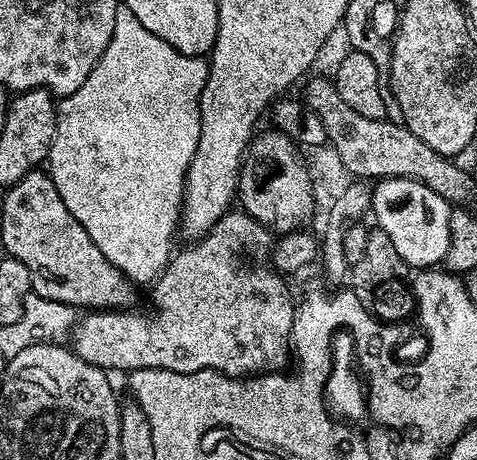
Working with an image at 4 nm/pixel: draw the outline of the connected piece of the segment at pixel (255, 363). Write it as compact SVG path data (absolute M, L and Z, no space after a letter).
M233 209L187 246L185 251L177 250L168 266L156 276L151 288L152 312L149 315L139 315L136 309L93 310L71 330L72 352L82 357L82 361L90 361L90 365L109 373L158 369L185 375L217 371L231 379L242 379L287 368L284 366L290 363L296 303L284 284L285 276L272 264L273 232L250 217L247 211Z

